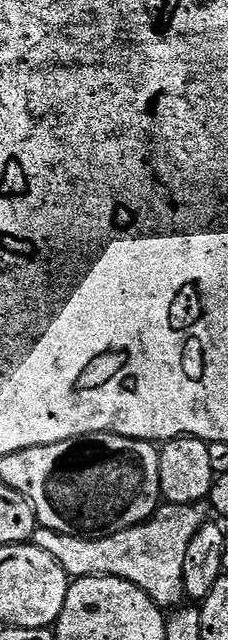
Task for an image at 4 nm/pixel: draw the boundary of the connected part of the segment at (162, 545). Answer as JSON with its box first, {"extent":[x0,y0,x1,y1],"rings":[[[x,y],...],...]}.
{"extent":[31,503,210,610],"rings":[[[161,503],[149,520],[120,532],[105,534],[101,540],[83,540],[80,534],[67,536],[49,528],[37,527],[31,543],[36,544],[69,577],[117,576],[138,586],[161,610],[172,610],[185,603],[184,567],[186,550],[190,550],[190,538],[198,534],[203,524],[209,523],[210,508],[207,503]]]}

